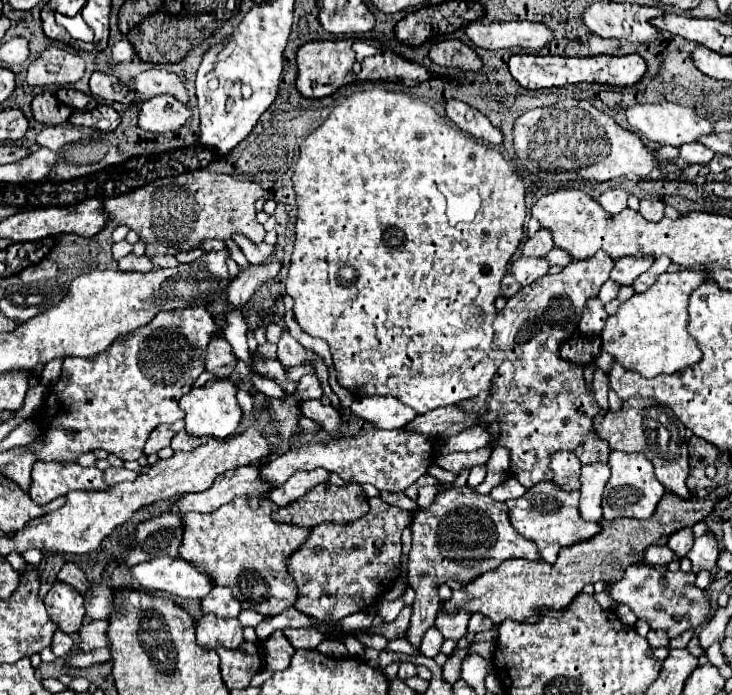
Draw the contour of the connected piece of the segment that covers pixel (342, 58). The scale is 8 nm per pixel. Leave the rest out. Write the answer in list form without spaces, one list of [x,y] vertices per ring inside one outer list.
[[[338,39],[338,41],[312,41],[310,45],[302,45],[296,53],[298,61],[298,81],[296,87],[304,97],[328,97],[342,85],[358,81],[358,73],[354,69],[356,65],[356,53],[352,49],[354,39]]]

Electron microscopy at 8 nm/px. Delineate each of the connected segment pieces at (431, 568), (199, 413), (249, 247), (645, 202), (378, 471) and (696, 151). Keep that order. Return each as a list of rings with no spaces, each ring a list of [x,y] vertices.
[[[448,487],[440,489],[434,503],[428,509],[416,509],[412,521],[412,549],[408,555],[408,585],[416,591],[416,601],[412,605],[412,619],[406,633],[406,639],[414,649],[420,649],[424,633],[434,627],[434,619],[440,611],[440,597],[438,587],[448,581],[470,583],[476,577],[484,575],[486,571],[496,569],[506,559],[538,559],[540,551],[534,541],[522,537],[508,519],[506,503],[494,501],[490,495],[478,495],[472,487]]]
[[[210,379],[204,387],[192,389],[180,401],[180,407],[186,411],[186,419],[184,419],[186,431],[196,437],[210,435],[210,437],[218,437],[218,439],[226,439],[226,437],[234,435],[234,431],[242,419],[242,411],[236,401],[236,393],[238,393],[238,387],[230,379]]]
[[[234,233],[232,239],[236,241],[236,245],[240,247],[240,251],[246,255],[246,259],[252,263],[252,265],[258,265],[262,261],[266,261],[266,257],[270,253],[274,253],[274,245],[268,245],[268,243],[252,243],[248,241],[242,233]]]
[[[642,199],[640,201],[640,215],[648,221],[660,221],[664,217],[664,203],[656,199]]]
[[[404,428],[394,430],[368,429],[362,435],[356,437],[342,437],[342,439],[328,439],[328,441],[312,441],[296,449],[288,449],[286,453],[278,455],[276,459],[268,461],[262,469],[262,475],[274,485],[280,487],[288,481],[290,475],[296,471],[306,469],[318,469],[324,467],[326,471],[332,471],[340,475],[348,483],[370,483],[380,491],[404,491],[412,483],[416,483],[428,467],[434,463],[436,451],[434,451],[434,439],[418,433],[418,431],[406,431]]]
[[[686,143],[680,147],[680,157],[694,165],[694,163],[708,163],[712,157],[714,157],[714,151],[710,151],[708,147],[704,147],[702,143]]]

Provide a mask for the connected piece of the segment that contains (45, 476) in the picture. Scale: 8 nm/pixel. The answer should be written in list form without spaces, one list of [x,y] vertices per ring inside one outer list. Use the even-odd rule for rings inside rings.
[[[36,461],[32,467],[32,485],[28,495],[46,505],[52,499],[66,495],[76,489],[106,489],[108,485],[102,481],[102,471],[98,467],[82,467],[78,463],[44,463]]]

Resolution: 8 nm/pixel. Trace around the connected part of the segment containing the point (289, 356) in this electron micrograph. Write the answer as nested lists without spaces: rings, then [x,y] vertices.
[[[280,321],[280,325],[284,327],[282,339],[278,343],[278,361],[284,367],[296,367],[296,365],[304,365],[304,363],[312,363],[314,371],[318,373],[318,377],[322,377],[322,383],[328,383],[328,367],[324,365],[324,359],[320,355],[316,355],[312,349],[304,349],[286,329],[284,321]]]

